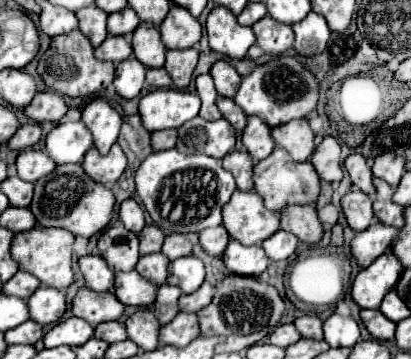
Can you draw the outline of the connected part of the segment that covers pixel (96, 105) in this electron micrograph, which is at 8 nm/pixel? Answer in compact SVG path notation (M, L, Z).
M94 98L84 110L82 110L82 122L90 128L94 136L94 146L108 154L110 146L118 138L118 130L122 124L122 116L102 98Z

